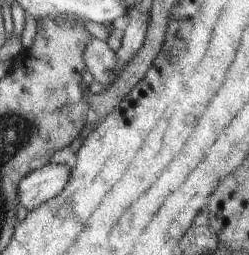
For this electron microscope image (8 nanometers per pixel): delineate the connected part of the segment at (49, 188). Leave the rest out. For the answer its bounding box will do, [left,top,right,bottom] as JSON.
[16,163,70,211]

